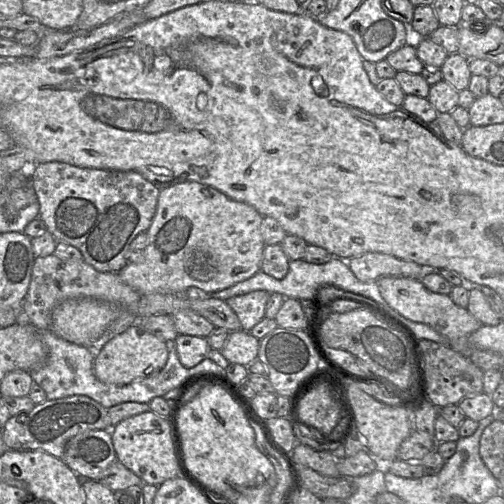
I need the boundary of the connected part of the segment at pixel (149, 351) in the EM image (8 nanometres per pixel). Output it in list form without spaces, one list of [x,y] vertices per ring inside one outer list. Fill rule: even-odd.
[[[134,324],[113,337],[100,351],[95,351],[93,373],[104,384],[125,385],[162,370],[168,361],[169,351],[170,343]]]

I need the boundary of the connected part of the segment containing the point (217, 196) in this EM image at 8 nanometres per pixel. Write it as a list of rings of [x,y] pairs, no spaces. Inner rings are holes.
[[[190,181],[162,189],[158,198],[156,214],[147,230],[148,244],[144,250],[143,261],[136,263],[128,262],[127,265],[118,272],[118,275],[124,283],[137,290],[141,295],[150,293],[184,294],[190,287],[200,288],[208,294],[225,290],[236,283],[249,279],[261,270],[263,252],[266,246],[262,236],[263,219],[264,216],[253,206],[233,200],[216,188],[206,184]]]

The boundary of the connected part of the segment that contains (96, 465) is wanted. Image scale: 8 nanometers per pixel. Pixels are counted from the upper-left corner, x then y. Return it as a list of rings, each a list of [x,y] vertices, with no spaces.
[[[85,431],[76,435],[67,443],[62,460],[79,478],[100,481],[105,476],[105,471],[117,460],[111,431]]]

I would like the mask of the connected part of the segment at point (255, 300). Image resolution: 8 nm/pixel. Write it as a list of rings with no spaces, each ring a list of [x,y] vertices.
[[[256,290],[244,295],[233,296],[226,300],[237,314],[242,330],[250,332],[265,317],[270,294],[268,291]]]

